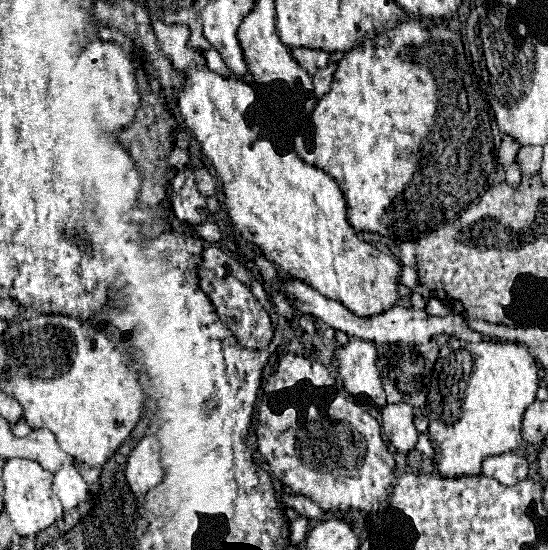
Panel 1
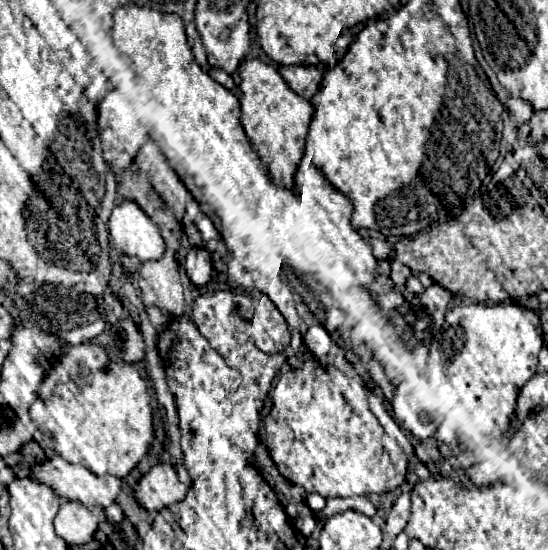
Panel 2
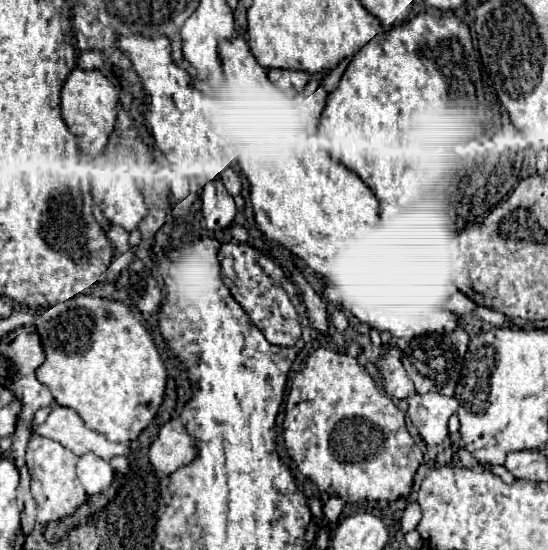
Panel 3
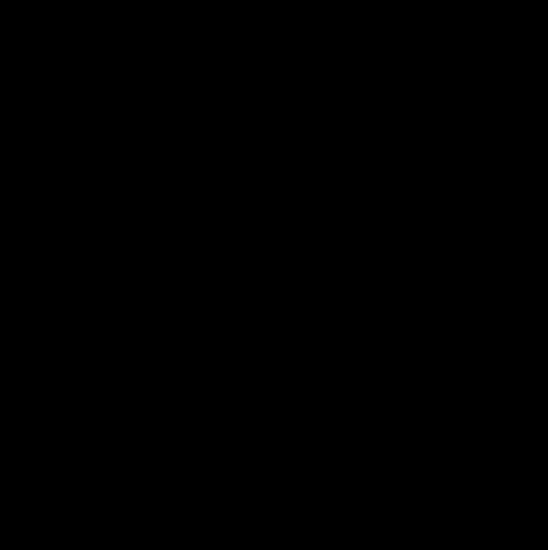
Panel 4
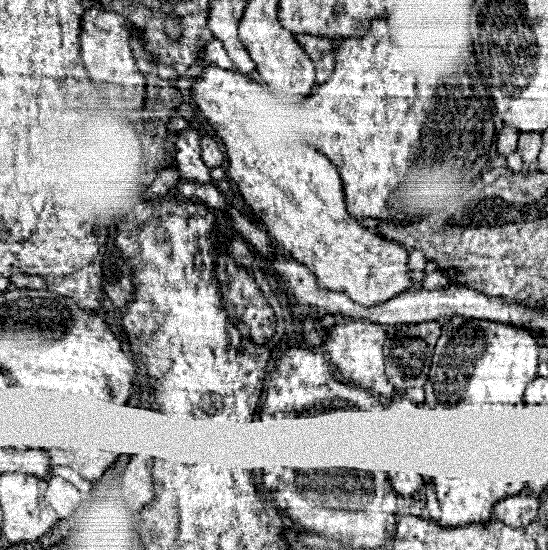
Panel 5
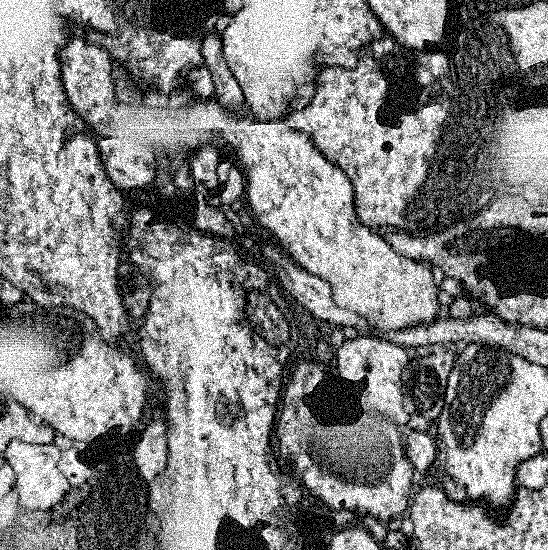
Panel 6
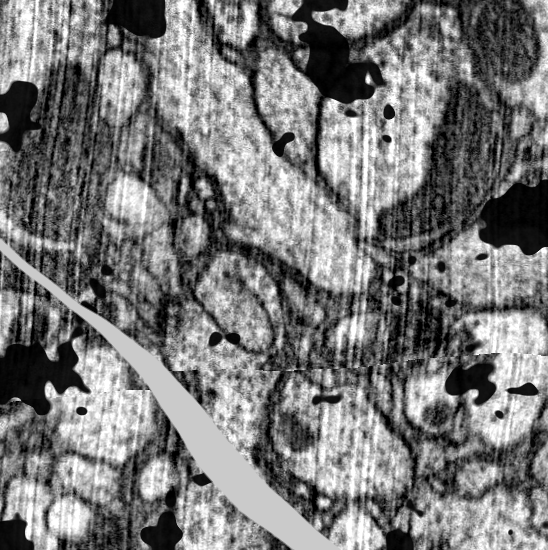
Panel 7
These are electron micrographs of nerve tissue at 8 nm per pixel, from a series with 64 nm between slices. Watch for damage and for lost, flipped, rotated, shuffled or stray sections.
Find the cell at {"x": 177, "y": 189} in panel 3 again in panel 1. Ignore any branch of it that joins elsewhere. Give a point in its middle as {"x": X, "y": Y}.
{"x": 179, "y": 160}

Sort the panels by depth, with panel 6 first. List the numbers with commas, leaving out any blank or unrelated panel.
6, 5, 1, 3, 2, 7

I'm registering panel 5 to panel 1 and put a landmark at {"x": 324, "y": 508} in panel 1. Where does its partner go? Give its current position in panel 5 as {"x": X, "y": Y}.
{"x": 327, "y": 542}

